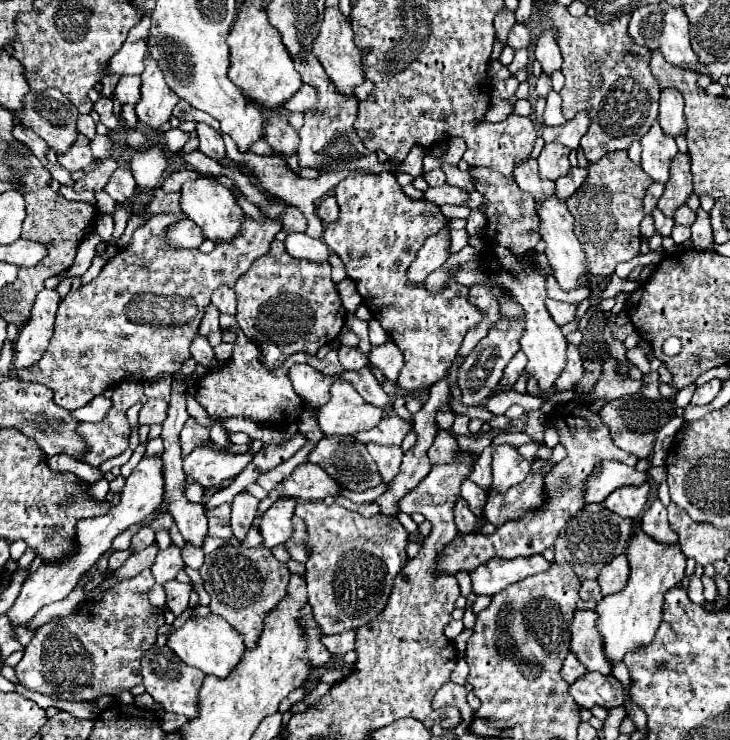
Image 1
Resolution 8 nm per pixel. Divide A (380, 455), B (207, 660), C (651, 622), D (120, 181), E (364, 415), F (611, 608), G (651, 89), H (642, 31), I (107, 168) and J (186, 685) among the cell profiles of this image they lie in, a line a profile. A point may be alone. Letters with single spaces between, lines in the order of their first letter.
A
B
C F
D
E
G
H
I
J

